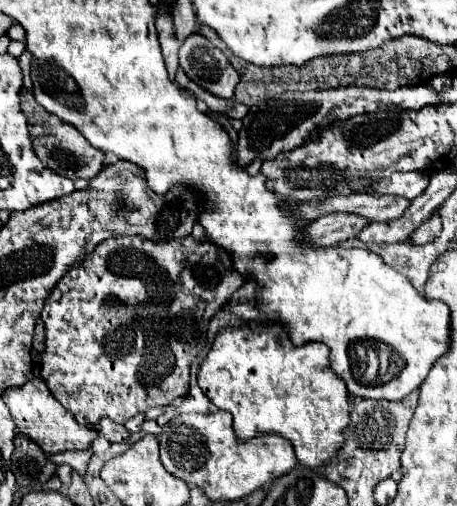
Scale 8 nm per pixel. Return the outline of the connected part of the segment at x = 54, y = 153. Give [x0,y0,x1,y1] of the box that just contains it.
[17,51,105,181]

